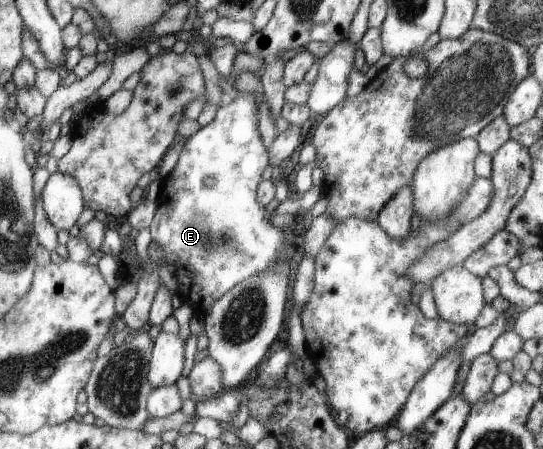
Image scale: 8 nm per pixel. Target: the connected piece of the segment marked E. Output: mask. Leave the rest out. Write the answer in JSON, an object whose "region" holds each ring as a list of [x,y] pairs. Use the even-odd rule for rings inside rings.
{"region":[[[239,91],[235,99],[227,99],[225,104],[218,107],[210,123],[199,127],[194,134],[183,139],[177,163],[167,176],[161,179],[159,196],[155,199],[157,207],[149,226],[150,242],[161,247],[163,257],[159,261],[147,255],[149,268],[146,271],[144,268],[139,268],[138,275],[134,279],[137,293],[120,315],[130,332],[147,323],[153,297],[162,284],[158,275],[162,264],[171,266],[168,269],[172,272],[173,287],[179,293],[182,303],[187,304],[194,315],[202,318],[207,309],[233,285],[237,285],[247,277],[259,275],[263,269],[269,269],[287,251],[287,243],[283,241],[283,231],[269,223],[272,214],[255,197],[256,188],[262,181],[261,174],[268,165],[267,150],[257,128],[259,121],[257,107],[259,103],[255,93]],[[208,177],[213,179],[210,186],[205,184]]]}

